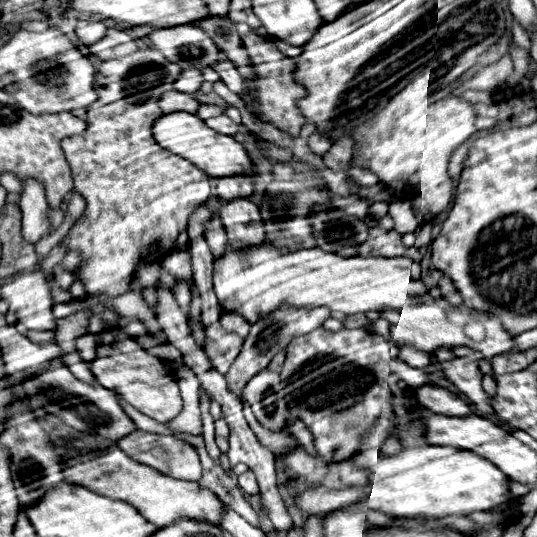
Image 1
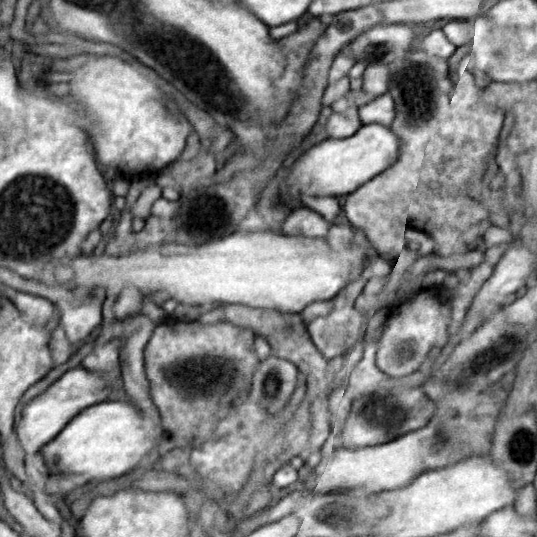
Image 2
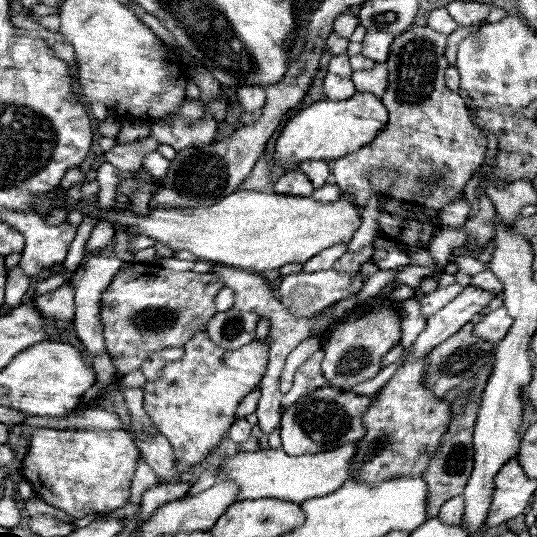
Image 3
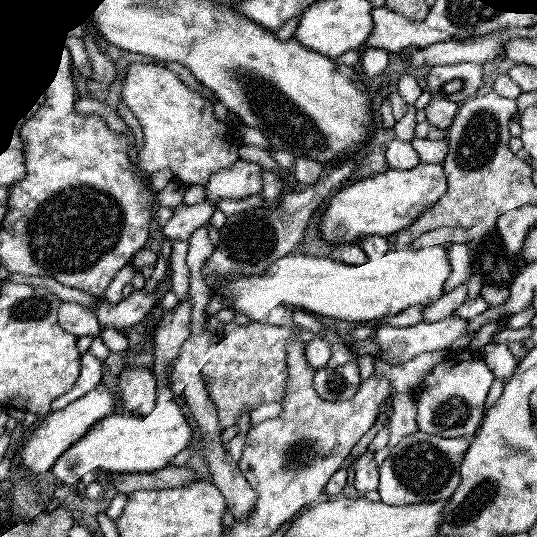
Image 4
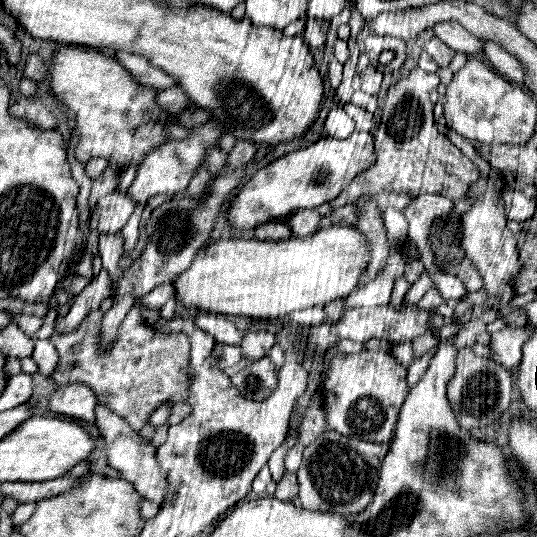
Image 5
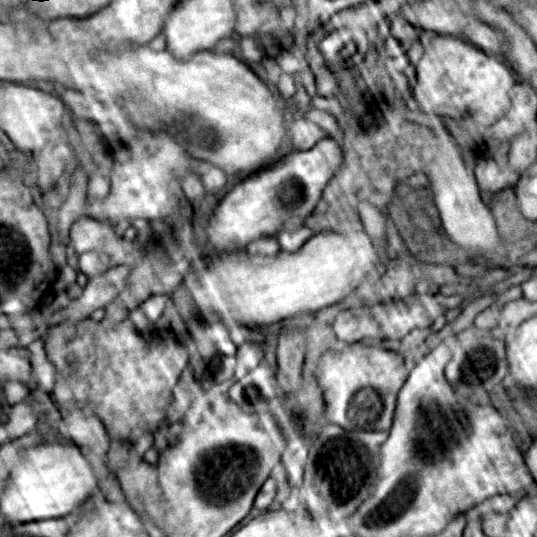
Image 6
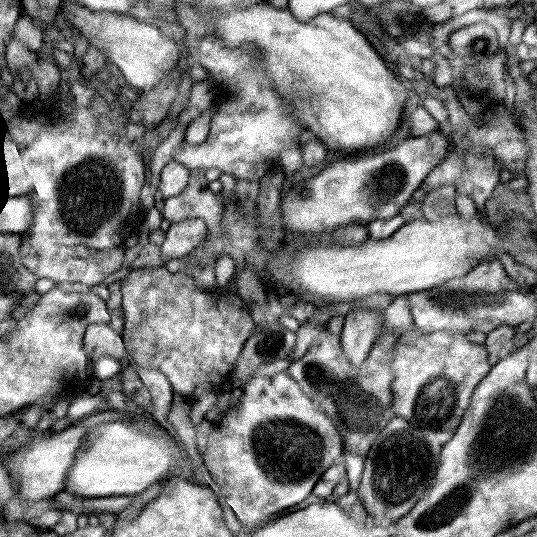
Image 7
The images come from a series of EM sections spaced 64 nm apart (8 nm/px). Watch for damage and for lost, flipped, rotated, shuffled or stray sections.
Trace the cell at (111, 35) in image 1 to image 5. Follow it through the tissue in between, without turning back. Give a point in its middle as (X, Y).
(426, 64)

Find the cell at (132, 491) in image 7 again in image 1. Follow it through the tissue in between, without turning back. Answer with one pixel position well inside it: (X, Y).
(433, 482)

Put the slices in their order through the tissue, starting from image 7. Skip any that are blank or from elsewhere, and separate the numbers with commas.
7, 6, 5, 4, 3, 2, 1

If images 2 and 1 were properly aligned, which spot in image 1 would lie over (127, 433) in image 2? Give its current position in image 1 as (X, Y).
(417, 477)

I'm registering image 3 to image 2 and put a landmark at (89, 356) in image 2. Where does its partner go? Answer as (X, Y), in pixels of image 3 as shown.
(44, 293)

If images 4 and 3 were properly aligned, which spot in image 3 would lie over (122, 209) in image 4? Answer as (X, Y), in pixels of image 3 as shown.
(54, 131)

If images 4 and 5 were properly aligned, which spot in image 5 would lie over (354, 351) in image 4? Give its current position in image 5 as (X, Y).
(265, 352)

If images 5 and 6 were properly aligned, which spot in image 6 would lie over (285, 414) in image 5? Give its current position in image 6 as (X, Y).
(285, 420)

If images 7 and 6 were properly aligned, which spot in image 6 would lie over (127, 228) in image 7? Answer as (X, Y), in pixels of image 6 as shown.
(38, 288)

